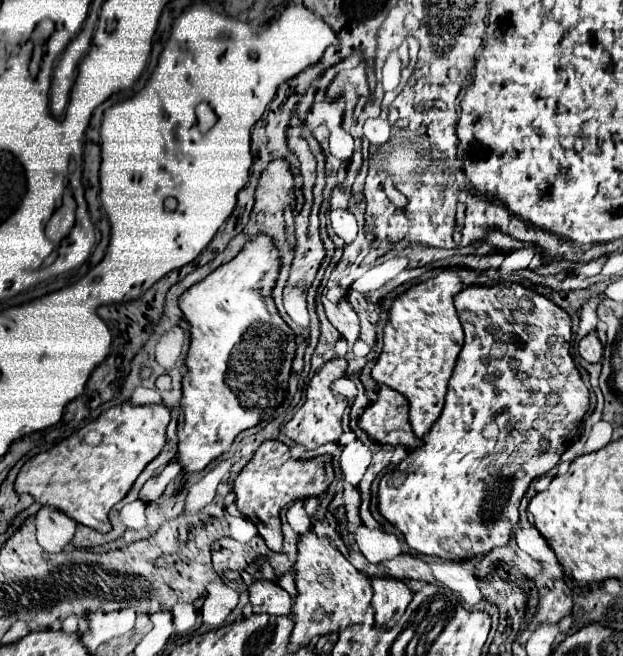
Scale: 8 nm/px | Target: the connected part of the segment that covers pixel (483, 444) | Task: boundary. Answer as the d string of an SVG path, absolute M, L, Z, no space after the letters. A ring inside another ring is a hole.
M498 284L498 286L468 286L464 288L458 296L456 296L456 310L460 316L460 322L464 326L464 348L458 356L454 374L448 382L448 394L446 394L446 404L444 404L444 412L440 414L440 418L434 422L434 426L430 428L430 432L422 438L424 444L418 450L412 450L398 466L390 468L390 472L386 472L380 480L378 486L378 510L380 514L394 524L406 538L406 544L416 550L418 554L428 554L428 556L438 556L442 560L470 560L476 556L486 556L492 548L496 546L506 546L512 534L512 528L518 524L518 504L522 500L522 496L526 494L530 482L542 474L548 474L560 460L560 456L570 448L570 444L576 440L578 436L578 424L584 418L584 414L588 412L590 406L590 394L588 388L584 386L572 358L570 358L570 318L568 314L558 308L552 300L542 298L540 294L526 290L520 284ZM488 422L496 422L498 426L498 436L494 438L486 438L482 434L484 426Z

